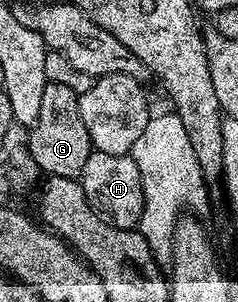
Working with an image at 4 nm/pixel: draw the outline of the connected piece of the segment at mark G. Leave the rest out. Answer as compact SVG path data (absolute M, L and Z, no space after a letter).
M48 82L41 95L41 112L29 127L28 134L31 135L27 138L25 149L44 175L82 179L85 160L89 160L93 147L85 129L85 120L81 120L79 95L73 92L73 88Z

